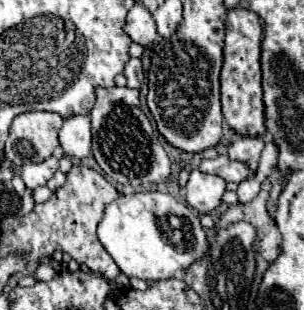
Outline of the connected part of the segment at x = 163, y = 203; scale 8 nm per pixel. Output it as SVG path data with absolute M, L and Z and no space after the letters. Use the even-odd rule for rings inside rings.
M141 192L117 198L105 208L97 236L123 274L147 282L177 278L211 250L199 216L187 204L163 192ZM161 218L167 220L167 230L161 226Z

